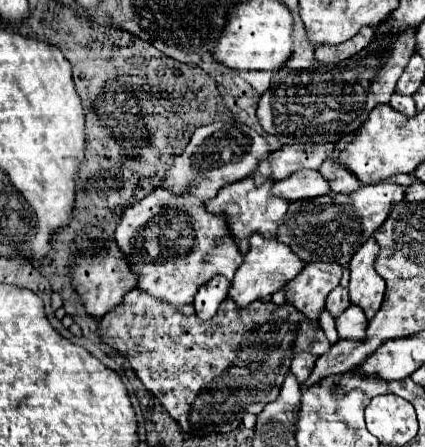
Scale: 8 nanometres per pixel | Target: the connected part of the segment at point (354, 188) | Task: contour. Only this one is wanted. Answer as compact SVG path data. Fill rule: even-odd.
M354 134L344 136L344 138L342 138L342 140L336 144L336 150L334 150L334 154L330 156L330 160L326 160L326 162L320 166L320 174L324 176L324 180L328 180L330 190L332 190L334 194L358 192L358 188L360 188L360 184L358 184L356 176L354 176L352 172L348 172L346 168L342 168L340 164L336 164L336 162L334 162L334 160L338 158L340 150L344 148L344 144L348 144L348 140L350 140L352 136L354 136Z

